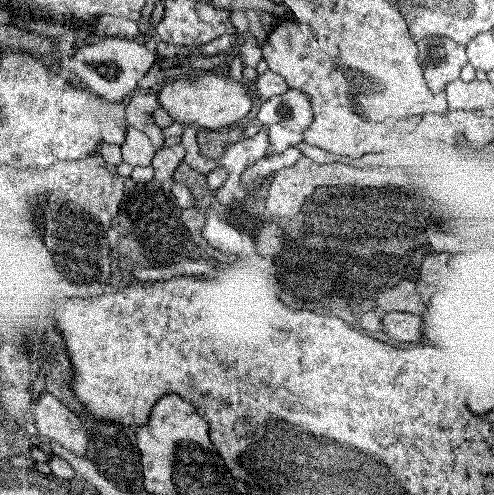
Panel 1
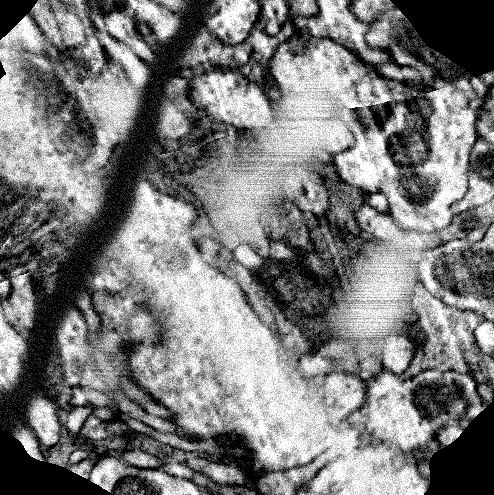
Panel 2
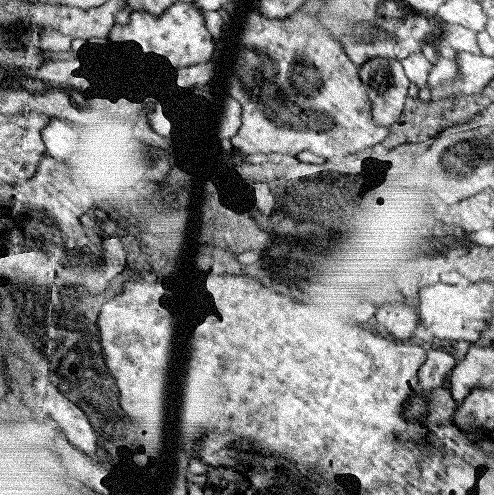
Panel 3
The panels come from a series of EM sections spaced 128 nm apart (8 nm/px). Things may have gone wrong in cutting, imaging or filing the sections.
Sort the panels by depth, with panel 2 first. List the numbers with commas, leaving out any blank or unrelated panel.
2, 3, 1

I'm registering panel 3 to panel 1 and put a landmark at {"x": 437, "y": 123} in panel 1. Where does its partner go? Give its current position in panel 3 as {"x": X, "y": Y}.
{"x": 430, "y": 151}

